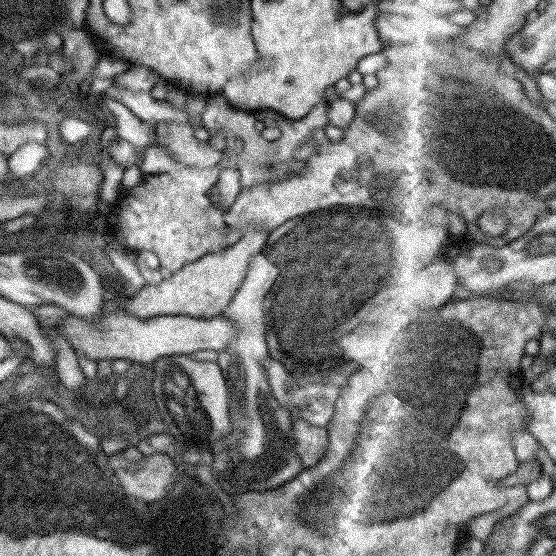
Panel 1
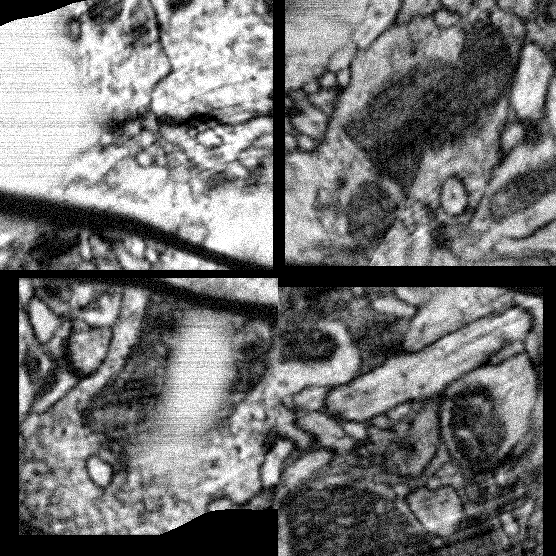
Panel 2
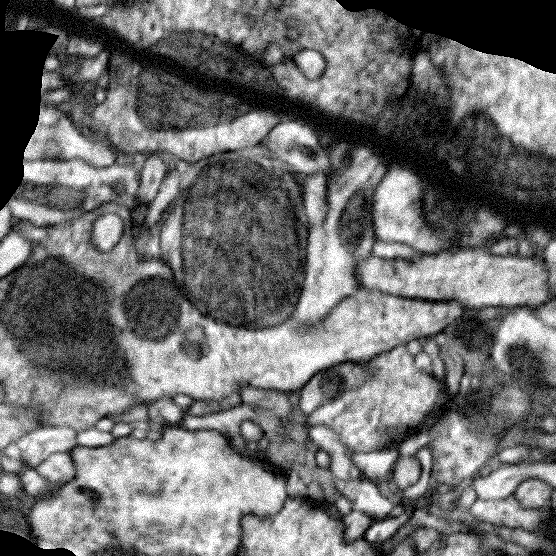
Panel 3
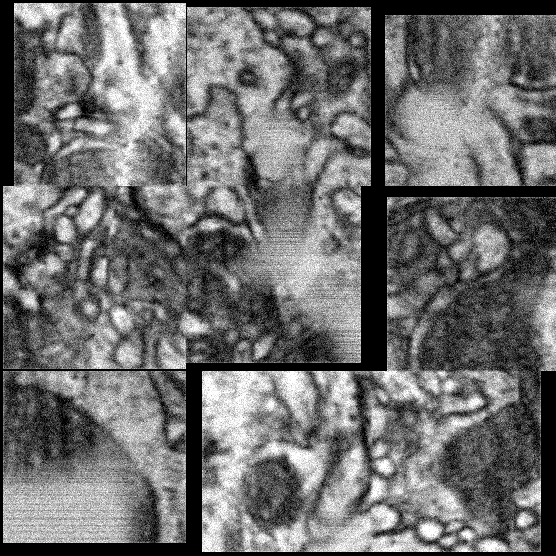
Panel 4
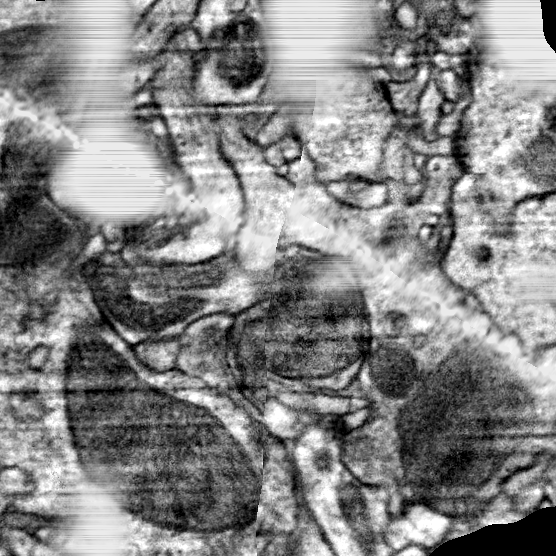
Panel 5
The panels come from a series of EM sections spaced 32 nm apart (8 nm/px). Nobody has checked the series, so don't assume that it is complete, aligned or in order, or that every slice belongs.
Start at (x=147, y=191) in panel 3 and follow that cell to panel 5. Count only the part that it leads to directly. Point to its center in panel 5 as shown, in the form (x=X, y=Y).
(x=280, y=423)

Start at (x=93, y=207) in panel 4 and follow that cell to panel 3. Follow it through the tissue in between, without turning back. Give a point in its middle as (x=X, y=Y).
(x=365, y=496)

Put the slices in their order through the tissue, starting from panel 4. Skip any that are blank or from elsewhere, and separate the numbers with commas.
4, 5, 1, 2, 3

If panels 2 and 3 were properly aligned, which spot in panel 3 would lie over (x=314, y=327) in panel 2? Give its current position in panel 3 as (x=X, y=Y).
(x=514, y=373)

